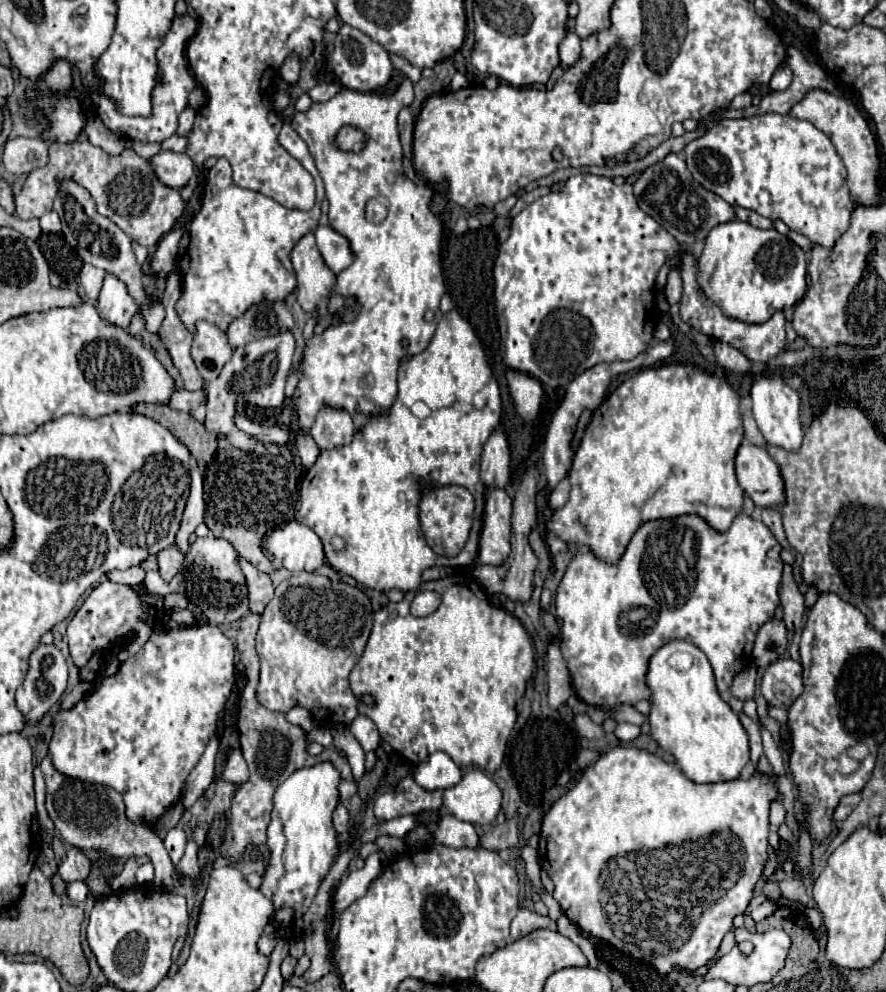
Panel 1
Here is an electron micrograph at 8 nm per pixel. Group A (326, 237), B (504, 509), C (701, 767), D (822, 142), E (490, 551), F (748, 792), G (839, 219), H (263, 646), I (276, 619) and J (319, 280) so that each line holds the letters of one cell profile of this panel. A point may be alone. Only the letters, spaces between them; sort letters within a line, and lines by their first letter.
A
B E
C
D G
F
H I
J

